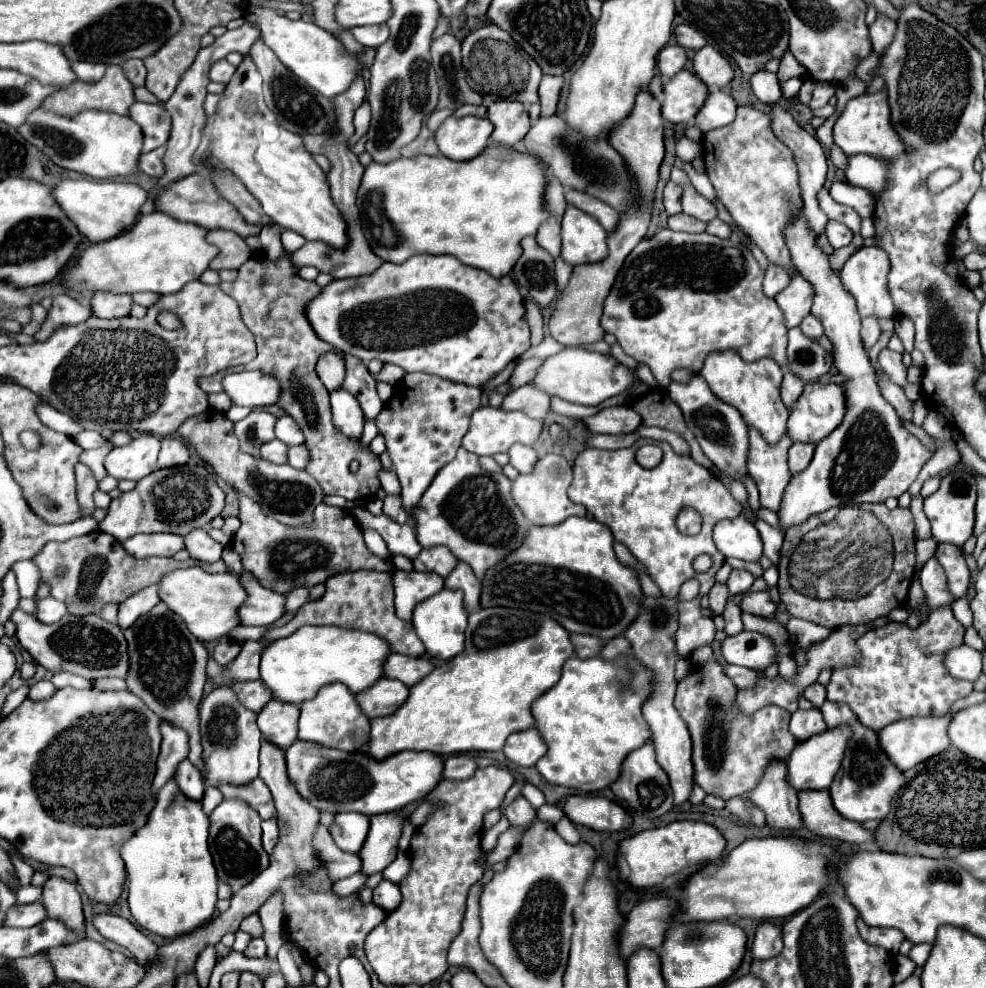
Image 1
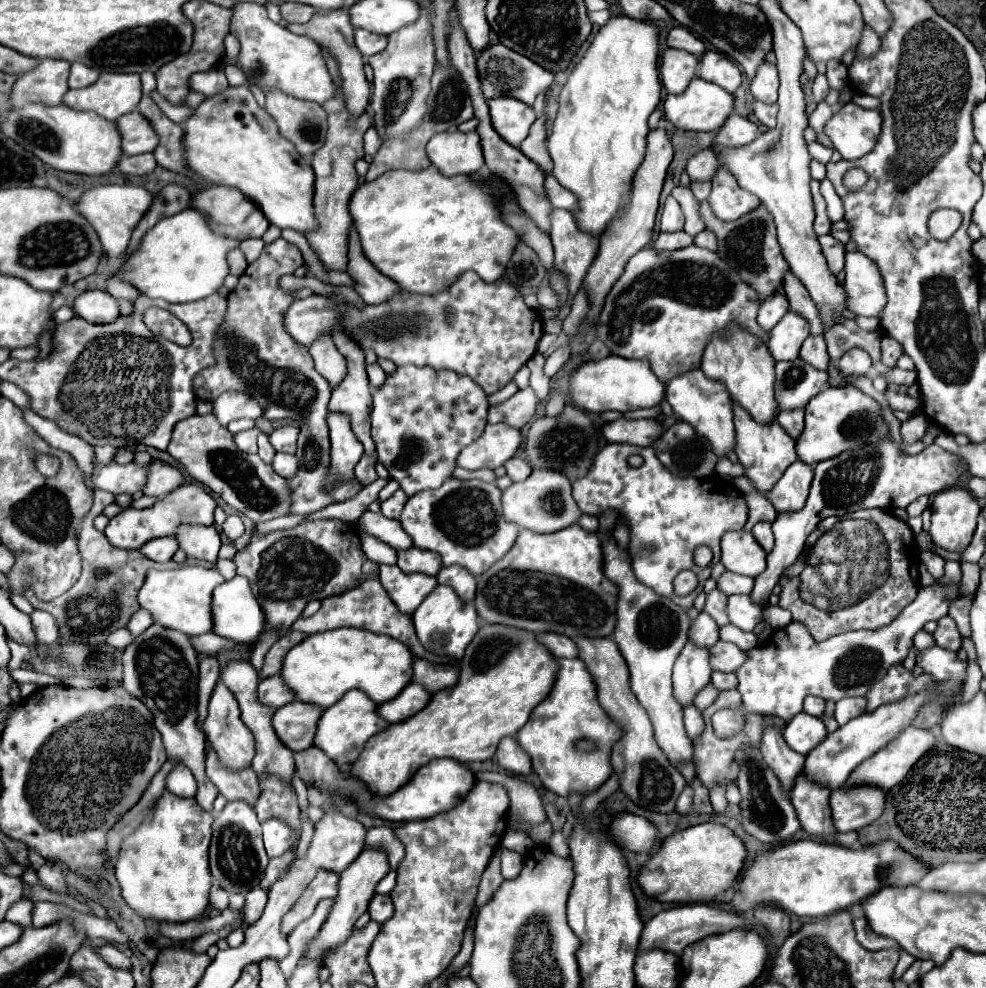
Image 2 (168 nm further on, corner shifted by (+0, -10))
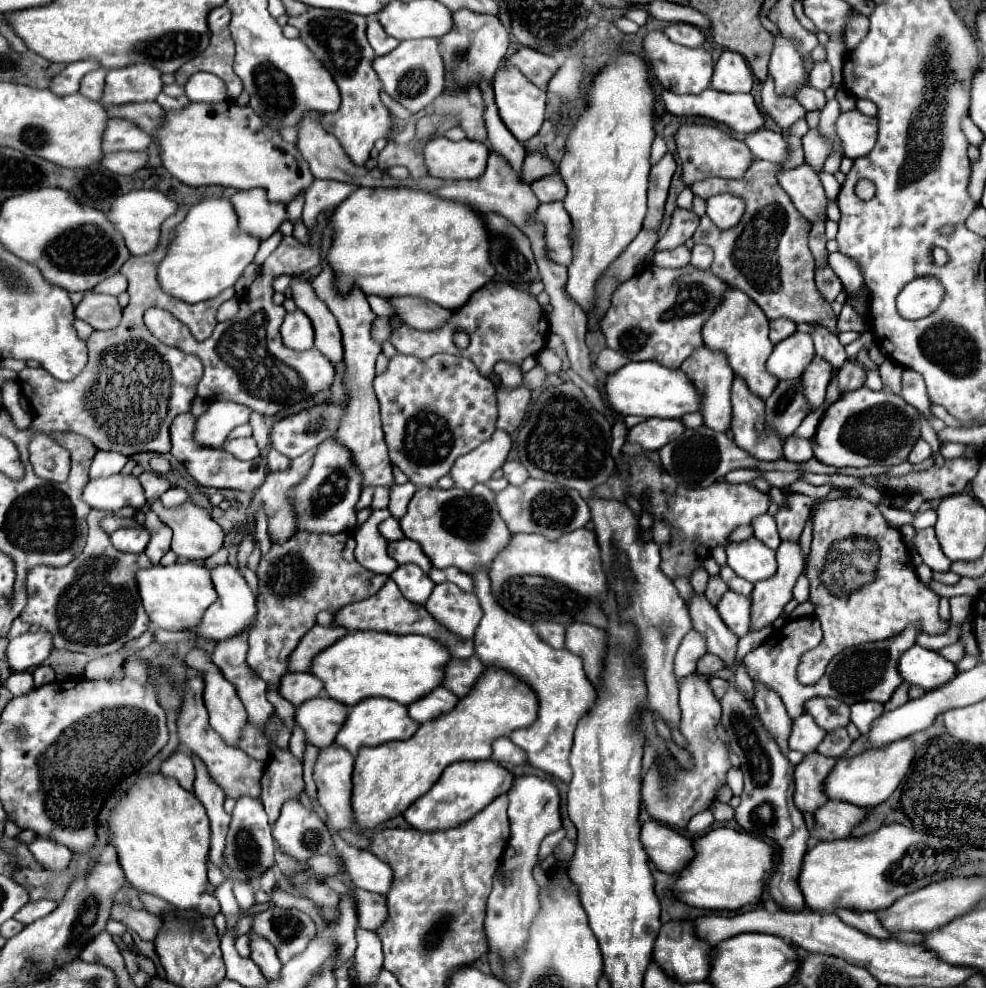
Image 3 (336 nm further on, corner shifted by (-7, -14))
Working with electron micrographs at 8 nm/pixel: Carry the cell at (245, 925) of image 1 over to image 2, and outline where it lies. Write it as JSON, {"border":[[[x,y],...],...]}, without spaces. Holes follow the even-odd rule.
{"border":[[[255,888],[255,890],[251,890],[251,892],[245,896],[245,906],[243,906],[243,910],[245,910],[245,920],[247,920],[249,926],[255,924],[255,920],[261,916],[265,904],[267,904],[267,892],[263,892],[261,888]]]}

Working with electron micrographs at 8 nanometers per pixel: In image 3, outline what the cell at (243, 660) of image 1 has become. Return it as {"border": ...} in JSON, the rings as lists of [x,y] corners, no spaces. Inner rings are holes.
{"border":[[[314,626],[310,632],[306,632],[306,636],[300,640],[298,648],[294,650],[294,656],[290,656],[290,672],[308,672],[314,658],[330,648],[336,640],[340,640],[342,636],[346,636],[348,630],[342,626]]]}

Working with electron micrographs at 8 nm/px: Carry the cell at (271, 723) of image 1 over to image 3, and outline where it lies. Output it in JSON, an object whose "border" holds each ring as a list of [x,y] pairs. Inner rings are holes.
{"border":[[[318,696],[306,700],[296,710],[296,724],[306,732],[306,742],[312,742],[316,748],[326,748],[336,740],[338,730],[346,722],[348,708],[328,696]]]}

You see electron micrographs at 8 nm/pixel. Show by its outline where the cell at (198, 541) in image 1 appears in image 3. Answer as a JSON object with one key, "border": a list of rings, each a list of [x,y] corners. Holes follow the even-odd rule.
{"border":[[[186,500],[184,504],[176,506],[176,508],[164,508],[160,502],[152,504],[152,510],[158,514],[158,518],[172,528],[174,536],[172,536],[172,550],[178,554],[178,558],[182,560],[204,560],[210,558],[216,550],[220,550],[224,546],[224,532],[222,528],[212,520],[210,512],[204,510],[202,506],[198,506],[192,500]]]}

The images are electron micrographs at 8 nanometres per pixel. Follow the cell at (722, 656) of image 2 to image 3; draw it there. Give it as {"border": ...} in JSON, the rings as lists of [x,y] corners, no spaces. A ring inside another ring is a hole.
{"border":[[[704,654],[696,664],[696,672],[702,676],[712,676],[718,670],[722,670],[722,662],[718,662],[718,658],[714,658],[714,654]]]}

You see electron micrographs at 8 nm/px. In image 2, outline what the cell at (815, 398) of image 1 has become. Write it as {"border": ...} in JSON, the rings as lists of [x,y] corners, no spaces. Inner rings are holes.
{"border":[[[855,386],[825,388],[805,406],[805,428],[797,440],[797,456],[809,466],[815,466],[823,458],[833,458],[843,450],[855,450],[855,446],[871,444],[875,438],[889,434],[889,428],[881,416],[879,404],[857,390]]]}

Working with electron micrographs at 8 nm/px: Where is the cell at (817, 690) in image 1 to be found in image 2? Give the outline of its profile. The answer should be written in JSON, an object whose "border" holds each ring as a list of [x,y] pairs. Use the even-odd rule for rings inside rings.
{"border":[[[807,696],[805,698],[805,712],[811,716],[821,716],[825,710],[825,700],[817,696]]]}

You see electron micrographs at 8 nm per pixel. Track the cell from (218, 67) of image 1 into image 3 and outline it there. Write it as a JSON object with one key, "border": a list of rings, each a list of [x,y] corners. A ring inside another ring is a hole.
{"border":[[[196,72],[184,84],[190,102],[222,102],[226,100],[224,82],[210,72]]]}

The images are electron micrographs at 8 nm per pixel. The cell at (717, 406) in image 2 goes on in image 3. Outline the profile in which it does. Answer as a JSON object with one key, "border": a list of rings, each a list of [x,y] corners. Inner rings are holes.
{"border":[[[702,344],[700,348],[696,348],[692,352],[690,358],[684,360],[682,370],[692,378],[692,382],[698,386],[698,390],[702,390],[702,416],[704,416],[704,424],[712,430],[718,432],[726,432],[730,428],[730,414],[732,414],[732,406],[730,406],[730,386],[734,380],[734,372],[728,364],[728,358],[724,352],[716,352],[710,350],[706,344]]]}

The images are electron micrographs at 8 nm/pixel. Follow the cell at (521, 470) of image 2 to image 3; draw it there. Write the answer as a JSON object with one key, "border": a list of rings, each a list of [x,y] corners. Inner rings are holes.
{"border":[[[510,460],[510,462],[506,462],[504,466],[502,466],[502,470],[504,470],[504,478],[510,482],[510,484],[522,484],[522,482],[526,482],[526,478],[528,478],[528,474],[526,474],[526,468],[518,462],[518,460]]]}

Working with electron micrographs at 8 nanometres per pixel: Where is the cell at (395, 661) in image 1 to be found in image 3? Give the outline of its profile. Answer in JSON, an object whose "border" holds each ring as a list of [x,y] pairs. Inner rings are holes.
{"border":[[[476,654],[466,660],[452,658],[450,664],[446,666],[444,686],[454,690],[454,694],[462,698],[474,688],[474,684],[480,680],[484,670],[486,670],[486,666],[480,662],[480,658]]]}

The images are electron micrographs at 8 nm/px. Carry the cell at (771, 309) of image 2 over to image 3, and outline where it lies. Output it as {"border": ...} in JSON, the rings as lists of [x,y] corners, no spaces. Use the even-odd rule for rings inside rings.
{"border":[[[786,318],[770,320],[770,340],[772,340],[772,344],[786,340],[794,332],[796,332],[796,324],[794,322],[790,322]]]}

